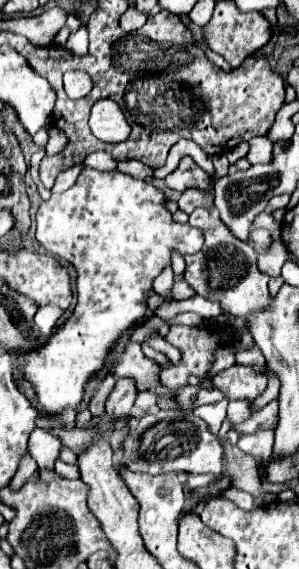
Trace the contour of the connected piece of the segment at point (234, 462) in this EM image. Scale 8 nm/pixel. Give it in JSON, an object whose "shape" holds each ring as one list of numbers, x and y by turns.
{"shape":[[226,418,222,423,222,429,218,432,218,437,224,441,224,449,226,449,226,469,232,475,232,483,234,487,240,487,242,491,248,491,256,501,254,501,254,509,262,507,266,503,266,495,268,491,262,487,260,479,258,479,258,471,254,465,254,459,240,453,240,449,226,445,226,433,230,431,229,420]]}

